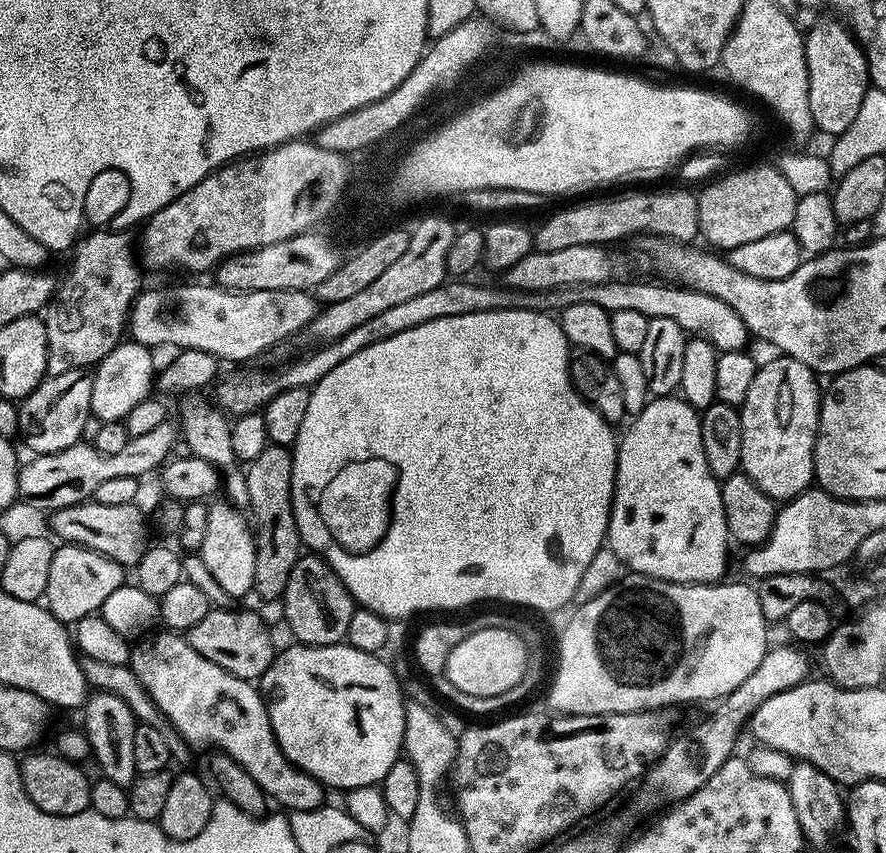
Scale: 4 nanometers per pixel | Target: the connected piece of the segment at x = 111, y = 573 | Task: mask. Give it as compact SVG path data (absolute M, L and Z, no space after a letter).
M61 543L50 562L50 576L46 578L46 590L42 600L48 611L66 626L77 620L99 613L102 602L126 583L125 565L114 562L102 554L77 544Z

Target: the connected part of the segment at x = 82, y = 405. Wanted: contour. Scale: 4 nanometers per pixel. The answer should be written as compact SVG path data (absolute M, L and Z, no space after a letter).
M87 367L67 370L57 376L48 376L39 386L19 401L17 414L19 439L29 448L29 453L45 456L61 452L81 443L84 424L92 416L92 372Z

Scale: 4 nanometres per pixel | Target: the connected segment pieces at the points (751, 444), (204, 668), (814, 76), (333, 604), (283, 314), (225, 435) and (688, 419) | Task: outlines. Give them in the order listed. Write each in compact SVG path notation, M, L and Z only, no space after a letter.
M783 354L775 357L769 364L761 363L757 367L754 374L754 383L750 386L750 390L746 394L743 404L739 405L740 417L742 418L742 458L740 466L742 471L748 475L751 480L764 491L770 499L777 502L787 502L793 500L796 496L800 496L803 492L809 491L814 484L814 473L816 471L816 431L820 428L820 402L822 399L822 384L818 381L817 373L805 366L802 362L798 362L794 358Z
M156 630L137 639L130 648L130 667L145 688L146 694L153 699L154 705L191 749L208 748L213 744L223 755L234 758L234 762L238 762L238 766L242 766L242 770L246 770L246 774L250 774L250 778L258 782L258 786L269 801L276 803L277 800L282 807L288 808L284 810L289 813L314 810L325 803L325 785L310 774L306 774L301 768L295 768L278 746L276 735L270 726L264 697L253 681L238 678L222 670L222 666L214 666L214 662L202 658L198 650L191 648L181 633L171 630Z
M835 19L824 20L813 26L804 36L804 53L810 82L810 114L813 125L829 138L843 135L862 106L862 98L868 93L870 77L868 59L843 23Z
M315 554L301 555L294 570L290 570L290 582L286 582L283 604L284 620L292 631L293 641L326 646L339 644L347 637L354 601L338 574L324 561L324 557Z
M215 283L176 284L173 288L145 287L132 302L128 313L126 332L135 343L155 346L155 344L173 344L173 349L193 348L209 352L217 361L252 360L259 352L283 342L295 332L303 333L308 323L316 317L318 304L308 292L286 290L254 290L253 292L232 292Z
M185 393L179 400L178 430L187 448L187 453L194 457L202 458L203 461L214 465L222 477L222 492L227 503L235 506L240 510L247 509L248 495L246 494L246 478L244 477L245 469L241 467L236 459L233 447L231 445L231 421L227 415L218 409L211 401L203 397L203 393Z
M679 395L657 396L649 399L647 406L635 416L628 428L628 433L622 436L616 453L616 493L612 495L612 513L608 519L607 547L618 554L621 565L625 569L642 576L653 576L659 580L669 580L679 584L715 584L728 568L728 523L722 510L722 494L720 484L710 474L710 466L706 466L706 454L702 450L702 430L700 429L700 412L692 408Z

